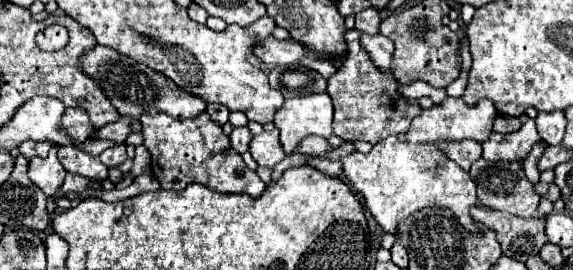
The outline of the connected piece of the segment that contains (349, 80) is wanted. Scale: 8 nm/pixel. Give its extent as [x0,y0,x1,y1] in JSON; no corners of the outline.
[328,29,422,145]

